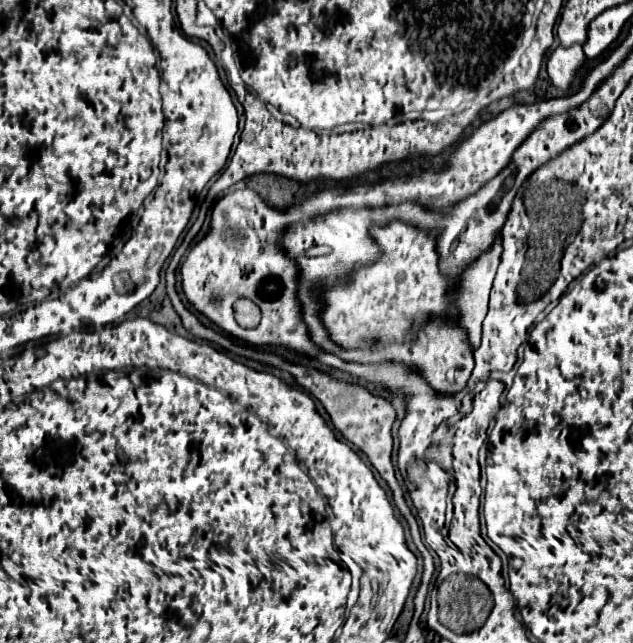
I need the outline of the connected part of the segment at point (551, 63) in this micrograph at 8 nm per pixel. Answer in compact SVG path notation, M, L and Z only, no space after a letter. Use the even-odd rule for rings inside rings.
M580 44L570 46L570 48L558 46L548 58L548 76L550 76L552 84L558 90L568 92L572 82L584 68L584 62L586 62L586 56L584 56Z

